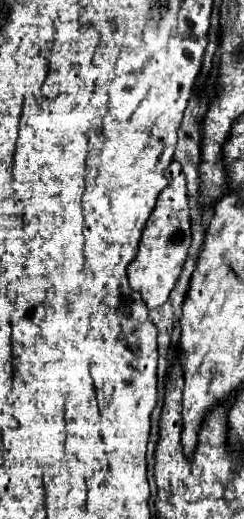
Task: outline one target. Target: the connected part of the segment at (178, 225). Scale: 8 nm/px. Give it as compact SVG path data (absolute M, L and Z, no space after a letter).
M177 160L171 162L171 166L165 170L165 176L169 180L167 188L161 190L157 204L153 208L153 214L149 216L143 236L139 242L137 258L127 266L129 284L133 290L141 294L145 304L149 308L155 308L163 304L173 290L183 262L187 258L187 250L191 244L191 230L189 230L189 208L187 208L187 188L185 188L185 176L181 170L181 164Z

